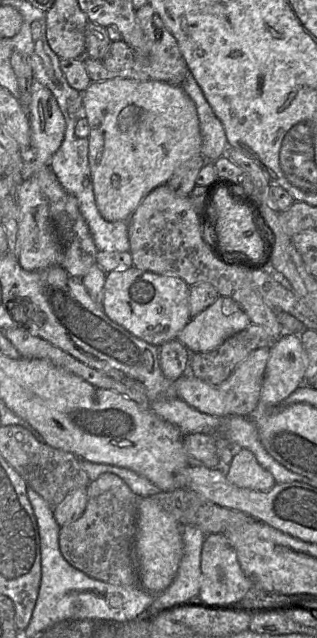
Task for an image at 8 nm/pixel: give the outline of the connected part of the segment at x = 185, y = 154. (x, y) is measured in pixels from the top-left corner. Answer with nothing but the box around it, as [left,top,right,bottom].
[82,78,201,222]

